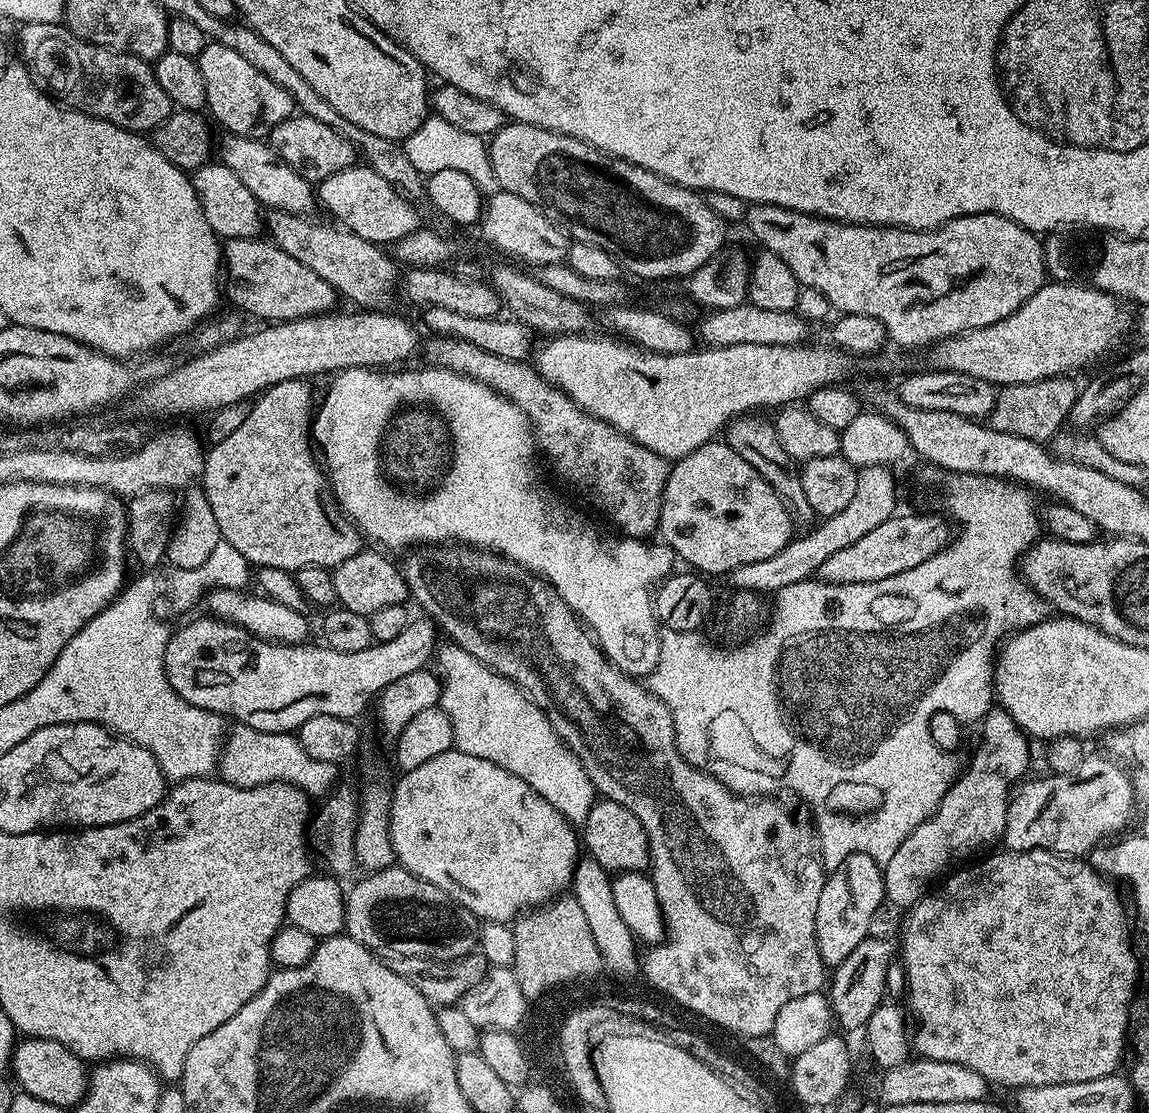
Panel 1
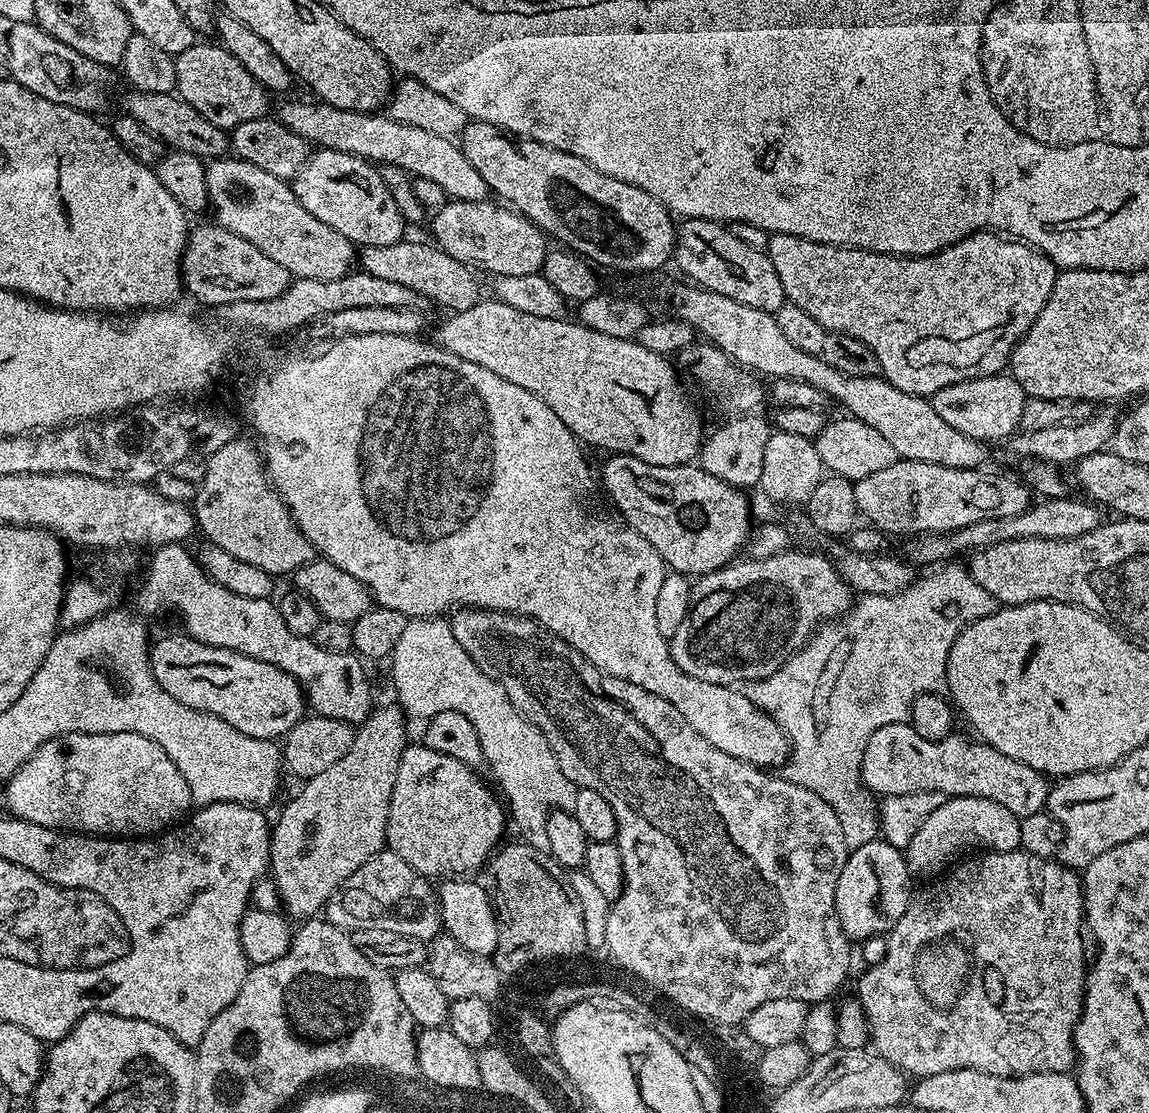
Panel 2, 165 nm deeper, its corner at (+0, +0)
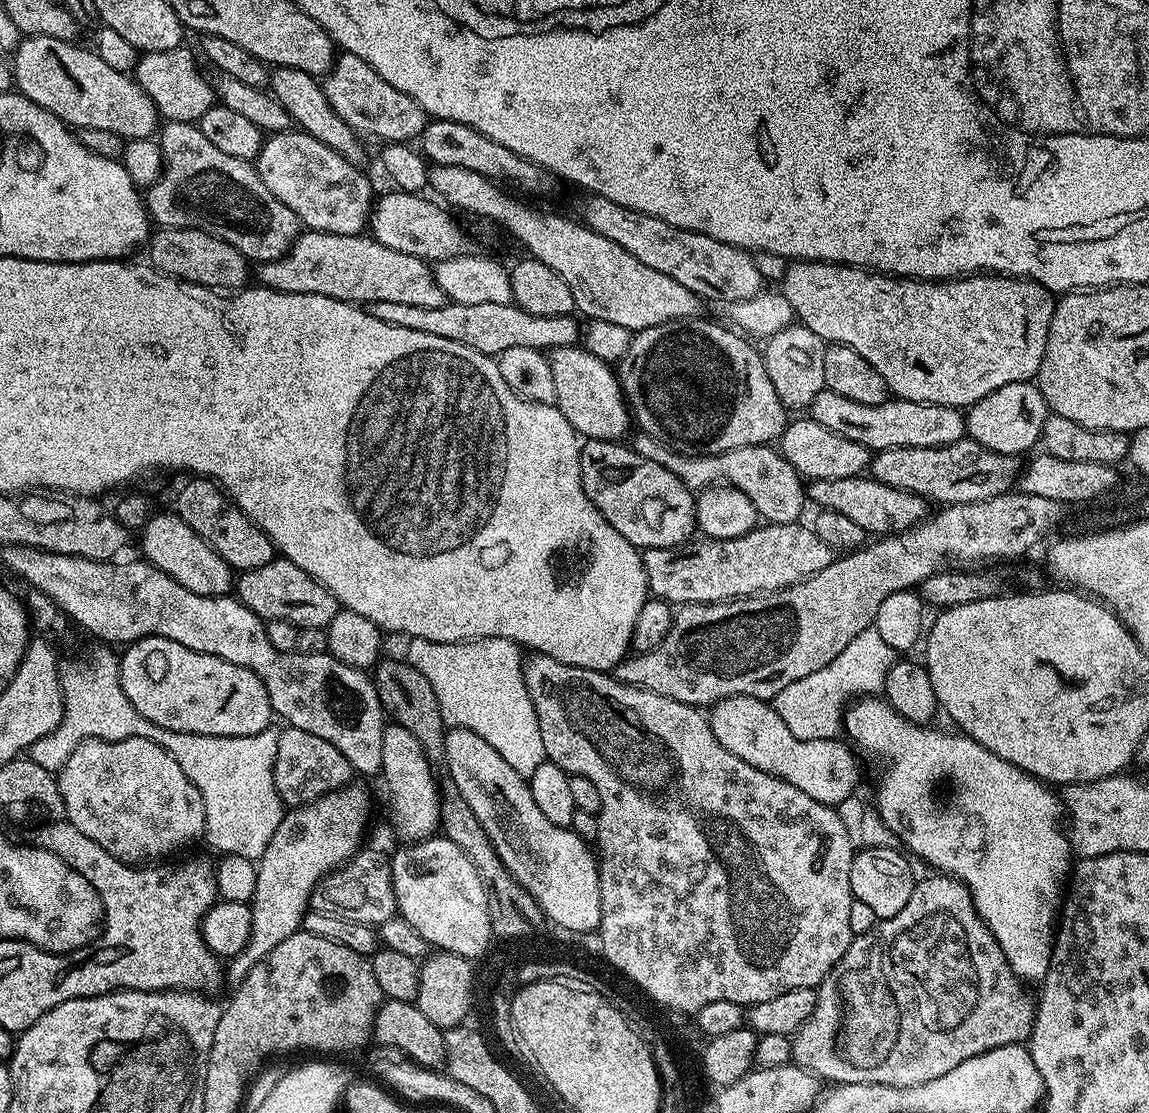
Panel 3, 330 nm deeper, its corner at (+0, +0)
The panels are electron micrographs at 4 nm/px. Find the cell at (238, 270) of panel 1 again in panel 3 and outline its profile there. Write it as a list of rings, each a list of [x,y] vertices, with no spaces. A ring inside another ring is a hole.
[[[166,228],[151,233],[147,259],[157,272],[177,276],[198,288],[239,290],[249,283],[250,261],[230,242],[222,242],[201,228]],[[152,259],[152,260],[151,260]],[[249,267],[249,268],[248,268]],[[249,276],[249,280],[248,280]]]

